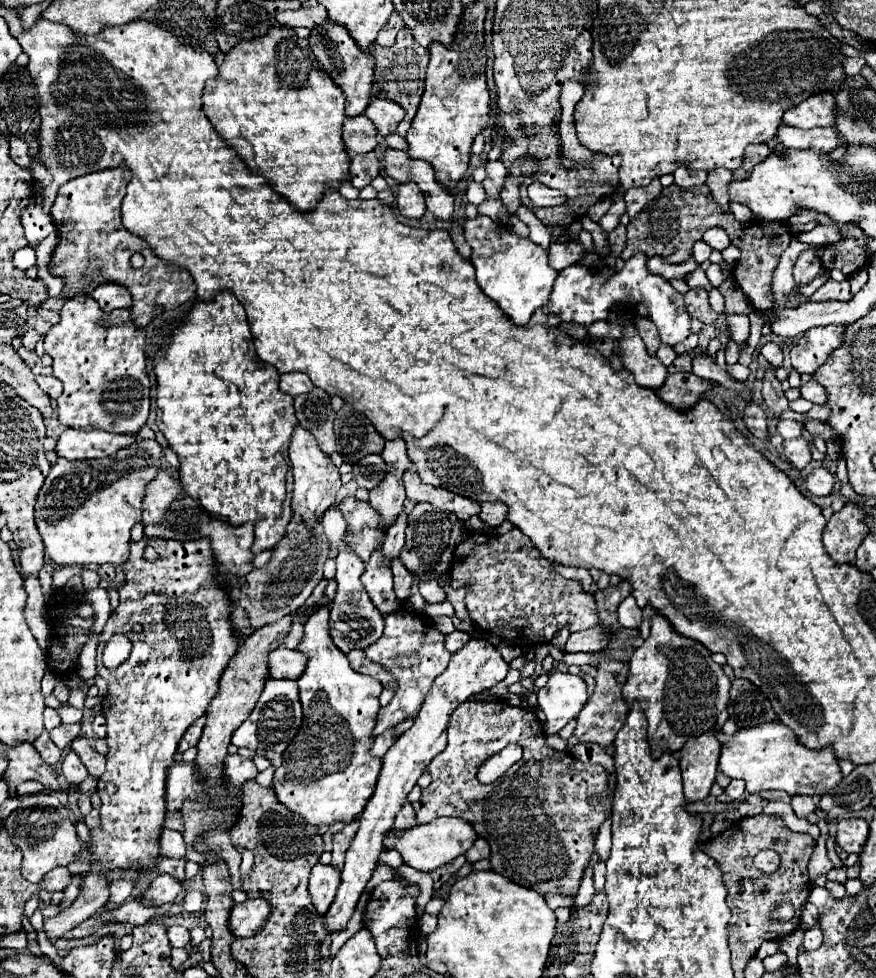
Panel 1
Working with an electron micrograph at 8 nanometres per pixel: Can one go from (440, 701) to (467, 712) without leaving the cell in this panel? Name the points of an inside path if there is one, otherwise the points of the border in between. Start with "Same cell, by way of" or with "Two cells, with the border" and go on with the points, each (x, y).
Two cells, with the border (426, 770), (431, 760), (447, 747), (448, 723), (451, 719), (451, 714), (463, 702), (469, 699)

